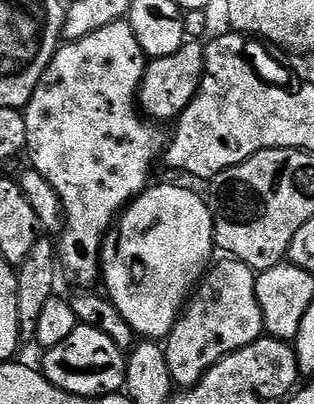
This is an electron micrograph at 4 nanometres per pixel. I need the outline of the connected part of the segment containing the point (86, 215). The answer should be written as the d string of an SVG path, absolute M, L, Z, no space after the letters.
M119 21L105 25L102 29L92 32L91 35L74 42L67 42L59 46L54 60L48 65L44 77L40 81L38 88L34 90L33 97L27 102L24 108L26 117L26 128L28 129L28 141L26 142L26 151L32 162L33 170L39 171L44 178L56 189L58 196L62 201L62 210L64 212L64 226L60 232L62 245L60 241L60 263L67 267L76 278L82 283L98 283L100 279L100 268L102 265L102 243L106 239L106 232L115 226L116 216L129 204L131 199L142 194L151 182L150 174L154 171L154 162L159 162L164 148L168 142L167 136L162 136L162 131L157 122L147 121L139 104L136 102L138 97L138 87L142 83L142 78L146 72L148 56L140 49L140 41L136 41L136 33L132 33L129 22Z

